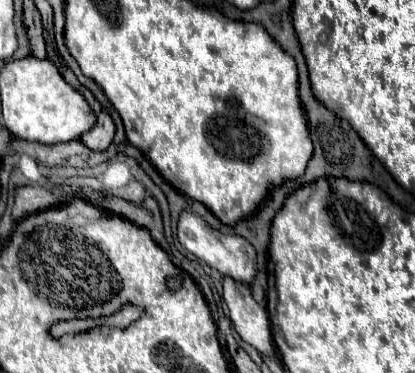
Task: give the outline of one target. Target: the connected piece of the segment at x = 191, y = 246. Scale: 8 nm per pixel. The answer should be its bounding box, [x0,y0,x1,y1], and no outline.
[178,210,256,284]

